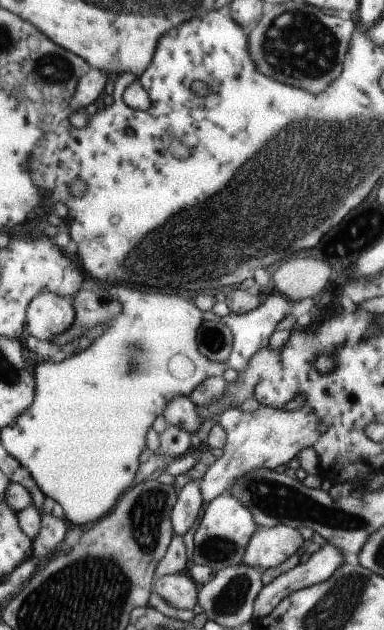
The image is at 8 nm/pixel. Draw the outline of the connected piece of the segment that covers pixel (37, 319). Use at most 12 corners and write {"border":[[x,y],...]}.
{"border":[[45,292],[29,303],[25,328],[52,340],[75,321],[73,305]]}

